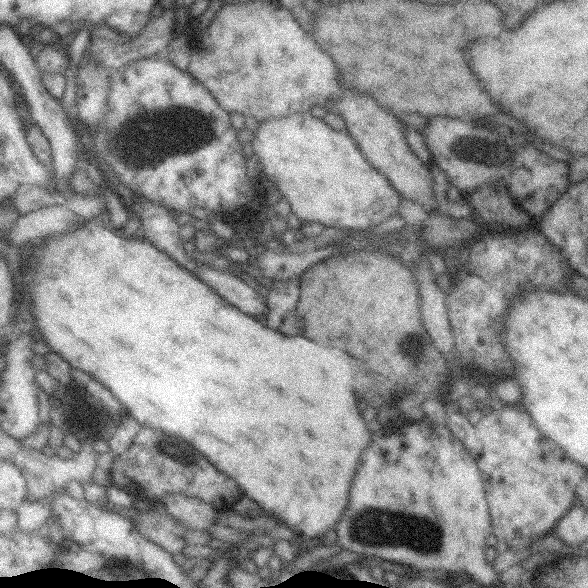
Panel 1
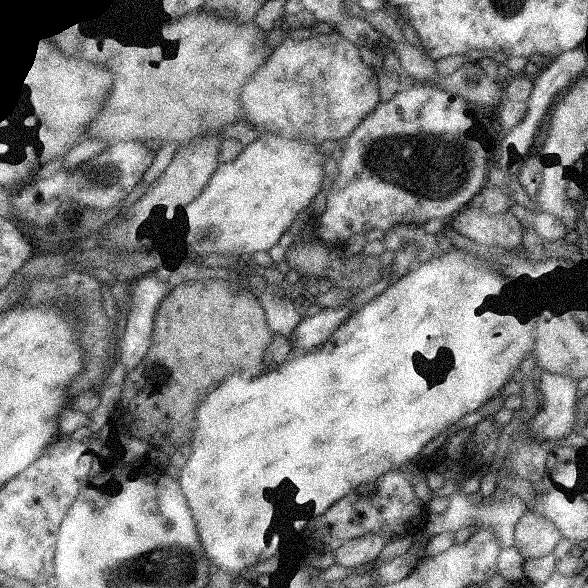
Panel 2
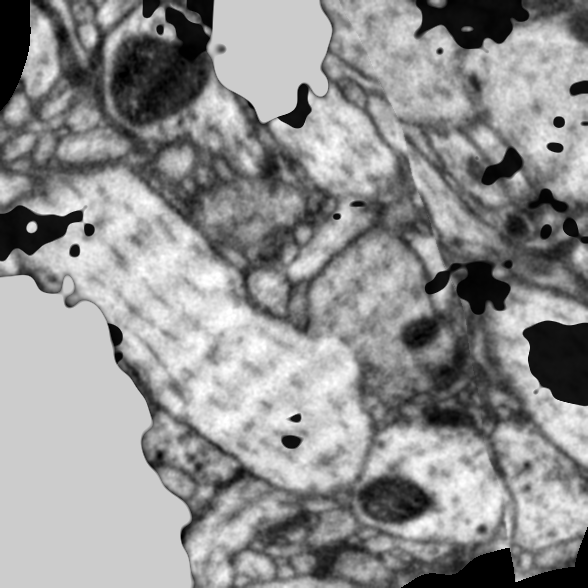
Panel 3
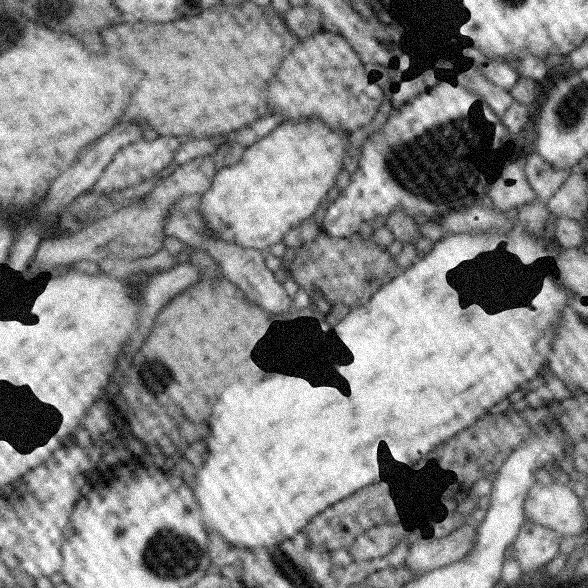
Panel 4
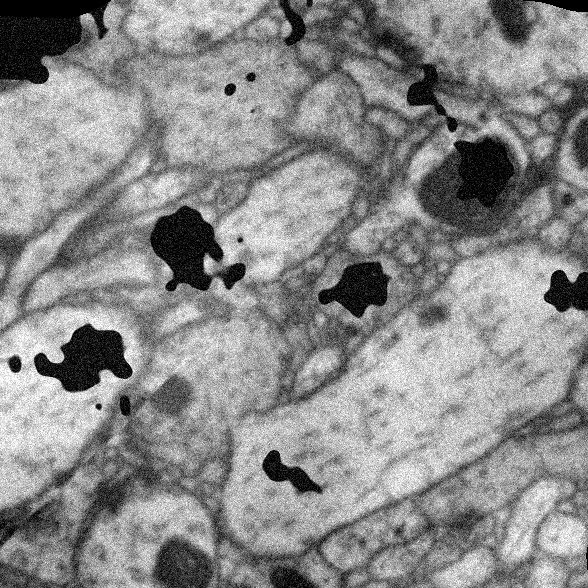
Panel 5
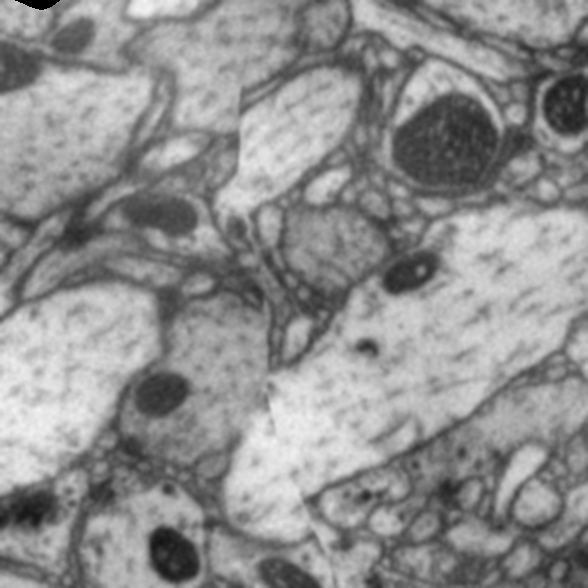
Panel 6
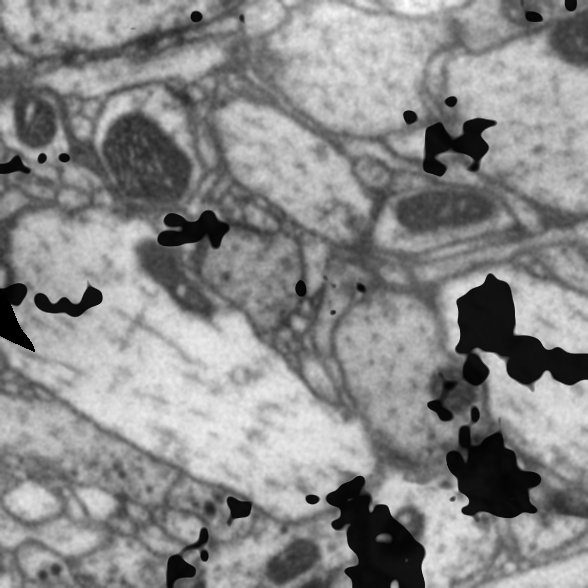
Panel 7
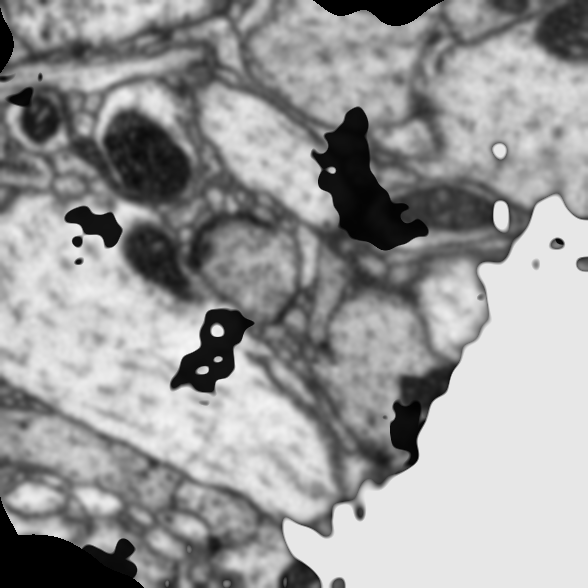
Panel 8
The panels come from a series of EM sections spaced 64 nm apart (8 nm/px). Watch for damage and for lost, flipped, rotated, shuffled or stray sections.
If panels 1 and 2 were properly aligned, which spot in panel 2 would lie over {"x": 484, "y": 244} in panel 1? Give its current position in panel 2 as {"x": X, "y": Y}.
{"x": 84, "y": 272}

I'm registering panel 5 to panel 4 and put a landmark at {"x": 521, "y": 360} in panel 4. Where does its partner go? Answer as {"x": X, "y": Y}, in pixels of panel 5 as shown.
{"x": 538, "y": 387}

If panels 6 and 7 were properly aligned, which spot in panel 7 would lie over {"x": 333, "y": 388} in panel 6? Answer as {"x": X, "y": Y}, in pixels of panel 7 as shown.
{"x": 281, "y": 417}

